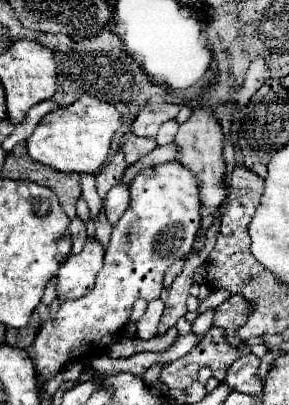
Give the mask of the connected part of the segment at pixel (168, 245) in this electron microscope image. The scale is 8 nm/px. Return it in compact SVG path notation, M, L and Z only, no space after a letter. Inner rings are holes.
M174 160L144 168L136 174L130 186L130 198L128 210L112 230L104 266L96 276L96 286L78 300L62 302L56 316L44 320L30 346L38 386L44 386L72 362L88 362L90 358L108 352L114 338L128 324L134 302L138 298L160 298L168 266L186 258L194 248L202 220L200 192L194 172L184 164Z

